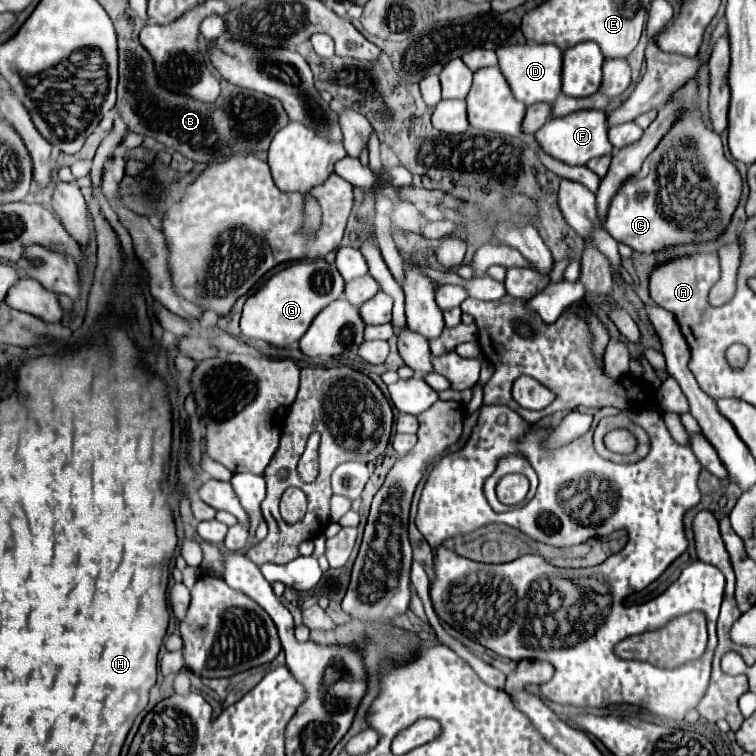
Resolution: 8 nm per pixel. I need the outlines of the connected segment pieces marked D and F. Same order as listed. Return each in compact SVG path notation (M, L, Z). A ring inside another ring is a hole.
M523 44L523 46L501 46L497 48L499 68L505 76L505 80L511 86L513 96L523 102L525 106L537 104L537 102L555 102L555 98L561 94L561 64L563 64L563 52L553 44Z
M579 110L563 118L551 118L539 132L535 132L535 140L539 140L539 146L543 146L549 156L555 156L555 160L563 160L571 166L583 166L595 156L609 156L613 150L607 140L605 112L601 110Z

